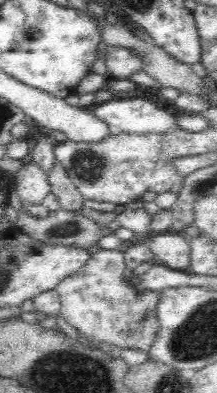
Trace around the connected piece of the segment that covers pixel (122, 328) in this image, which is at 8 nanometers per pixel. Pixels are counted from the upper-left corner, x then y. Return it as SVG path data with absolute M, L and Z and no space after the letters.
M102 249L92 253L85 265L60 281L54 288L60 298L60 316L79 332L84 342L93 346L111 345L117 349L135 349L149 354L160 333L157 307L158 292L139 292L125 280L125 258L121 250Z

